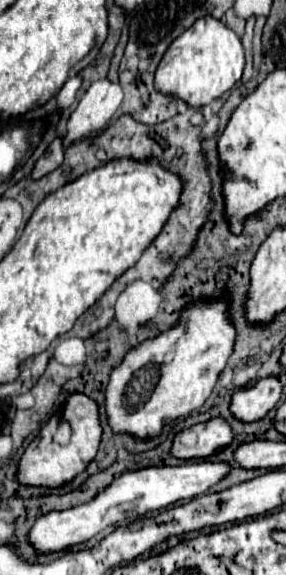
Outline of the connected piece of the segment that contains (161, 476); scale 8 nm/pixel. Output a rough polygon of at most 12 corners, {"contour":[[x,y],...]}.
{"contour":[[231,463],[145,467],[41,515],[29,541],[69,549],[109,525],[203,495]]}

